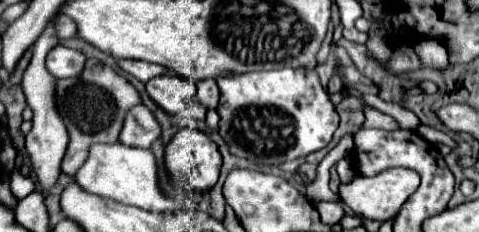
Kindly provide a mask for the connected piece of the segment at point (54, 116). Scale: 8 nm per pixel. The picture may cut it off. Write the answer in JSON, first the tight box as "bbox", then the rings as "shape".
{"bbox":[22,20,68,196],"shape":[[[52,20],[48,24],[48,28],[42,32],[42,36],[36,40],[36,44],[32,46],[34,48],[34,56],[30,60],[30,66],[24,72],[24,78],[22,78],[22,90],[26,94],[28,106],[34,112],[34,118],[32,118],[34,128],[26,134],[26,152],[30,156],[32,170],[36,174],[36,178],[38,178],[38,184],[40,184],[44,196],[48,196],[52,184],[56,184],[56,178],[62,174],[60,164],[62,164],[62,158],[64,158],[64,152],[66,152],[66,146],[68,146],[66,126],[64,126],[62,118],[58,116],[58,110],[56,110],[56,104],[54,104],[54,84],[56,84],[56,78],[44,66],[46,54],[56,44],[58,44],[58,38],[54,34],[54,20]]]}

